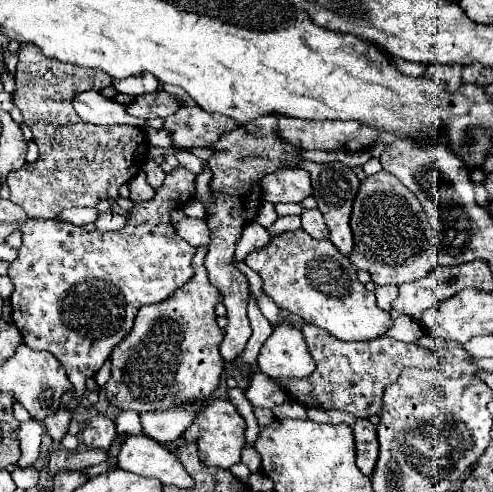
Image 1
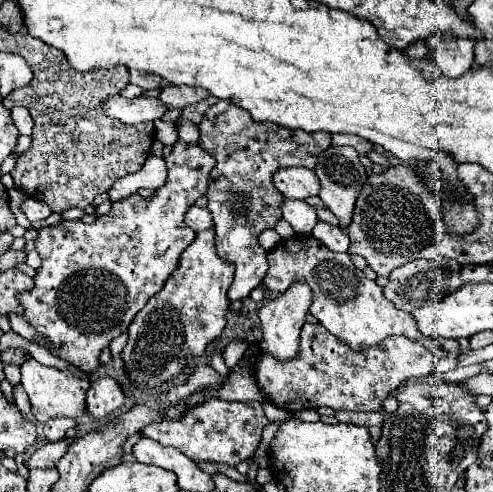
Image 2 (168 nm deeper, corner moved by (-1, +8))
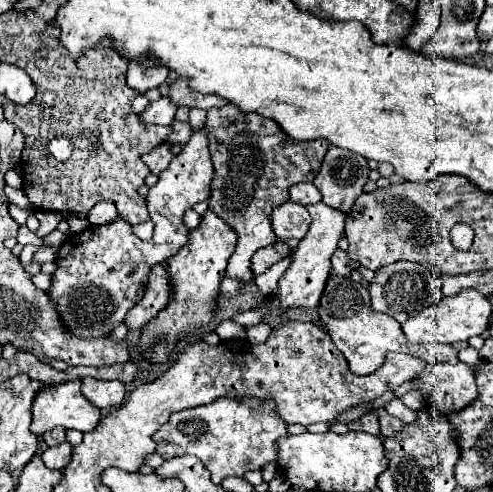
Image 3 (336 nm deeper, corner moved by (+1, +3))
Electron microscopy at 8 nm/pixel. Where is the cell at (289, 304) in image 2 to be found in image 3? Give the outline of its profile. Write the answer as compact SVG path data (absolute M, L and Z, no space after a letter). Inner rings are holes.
M324 203L308 205L306 207L312 223L306 233L306 237L300 241L300 245L292 253L292 263L284 271L284 275L278 281L278 301L282 307L316 307L320 303L324 285L332 273L330 257L338 249L338 241L344 237L344 221L346 213L340 213L338 209L332 209Z

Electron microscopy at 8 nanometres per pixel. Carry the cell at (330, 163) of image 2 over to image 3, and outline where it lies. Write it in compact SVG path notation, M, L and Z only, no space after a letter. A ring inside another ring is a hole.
M330 147L314 185L322 193L322 201L326 205L350 213L354 201L362 195L368 173L370 167L364 157L350 153L348 149Z

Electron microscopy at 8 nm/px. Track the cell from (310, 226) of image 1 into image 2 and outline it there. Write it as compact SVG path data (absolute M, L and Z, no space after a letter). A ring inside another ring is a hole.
M318 222L312 230L312 236L318 238L326 248L330 248L334 252L346 252L350 246L350 240L344 234L344 230L338 226L332 226L328 222Z

